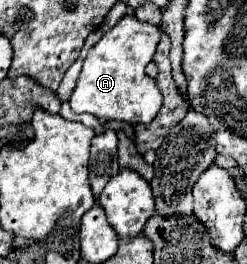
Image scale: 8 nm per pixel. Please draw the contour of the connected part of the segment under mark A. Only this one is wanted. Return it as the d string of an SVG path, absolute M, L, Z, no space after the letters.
M124 16L88 52L78 86L70 98L71 109L77 114L90 113L98 118L124 120L132 126L150 124L162 108L162 94L144 68L154 58L160 34L156 24L140 22L136 16Z

